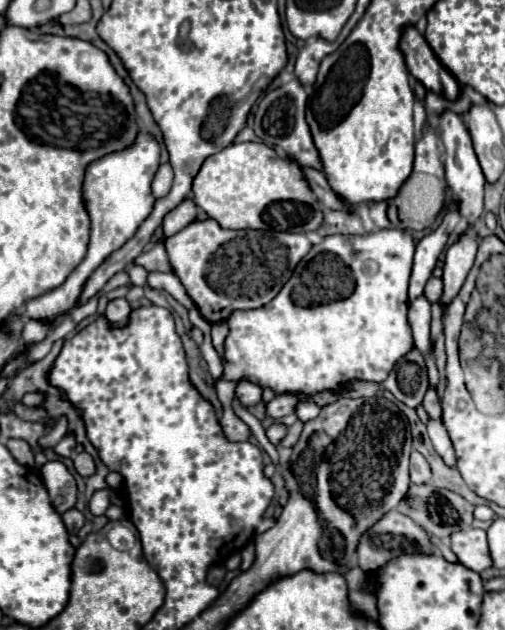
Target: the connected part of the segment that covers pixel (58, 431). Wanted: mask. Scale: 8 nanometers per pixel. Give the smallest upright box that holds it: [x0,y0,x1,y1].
[39,419,67,449]

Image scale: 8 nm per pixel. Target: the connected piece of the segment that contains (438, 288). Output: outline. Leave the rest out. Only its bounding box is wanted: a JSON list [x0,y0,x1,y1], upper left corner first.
[425,277,443,303]

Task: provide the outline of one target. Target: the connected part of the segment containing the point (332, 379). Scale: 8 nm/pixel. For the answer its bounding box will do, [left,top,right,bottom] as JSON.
[223,229,415,393]

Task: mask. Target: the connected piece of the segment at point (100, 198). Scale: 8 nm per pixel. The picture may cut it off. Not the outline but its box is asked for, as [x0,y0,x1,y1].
[25,133,159,317]

